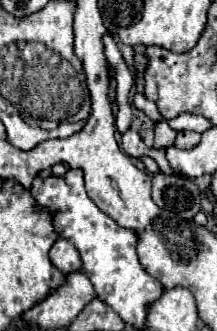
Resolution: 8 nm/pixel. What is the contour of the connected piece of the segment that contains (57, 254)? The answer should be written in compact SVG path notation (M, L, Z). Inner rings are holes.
M58 238L54 242L54 246L50 248L50 262L62 272L62 274L72 274L72 272L80 272L82 270L82 260L80 254L76 252L76 248L64 240Z

